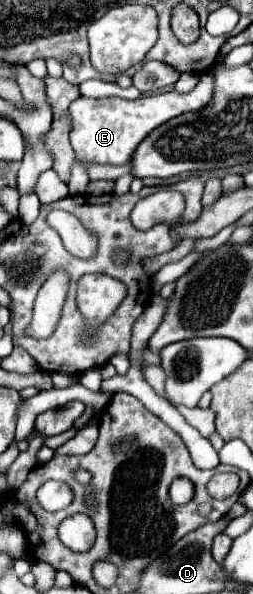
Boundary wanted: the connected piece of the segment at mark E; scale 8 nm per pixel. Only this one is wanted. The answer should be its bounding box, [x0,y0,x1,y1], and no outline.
[71,71,213,165]

